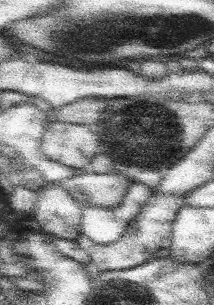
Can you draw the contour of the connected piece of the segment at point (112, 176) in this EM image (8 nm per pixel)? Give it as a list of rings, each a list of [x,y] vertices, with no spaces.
[[[82,171],[71,179],[62,180],[61,185],[78,201],[87,198],[87,206],[111,209],[121,204],[133,182],[121,172],[96,174]]]

